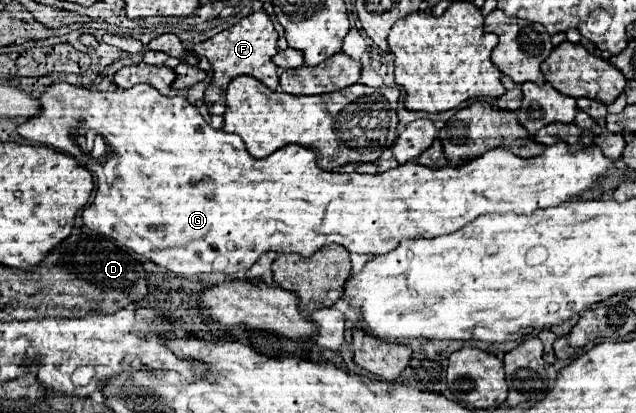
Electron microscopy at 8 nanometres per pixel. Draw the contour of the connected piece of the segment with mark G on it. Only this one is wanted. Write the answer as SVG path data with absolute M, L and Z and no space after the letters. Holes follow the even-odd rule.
M54 82L50 86L44 88L44 92L40 94L40 114L34 118L28 118L24 124L20 124L16 130L18 134L32 142L32 144L46 144L52 146L60 152L70 154L78 164L82 164L86 170L92 172L92 176L96 178L96 192L94 192L94 200L92 204L88 204L88 208L84 208L82 212L82 222L100 236L118 241L120 246L128 246L134 252L142 254L144 258L152 260L156 266L166 268L170 272L176 272L184 278L190 278L194 274L200 272L224 272L224 274L236 274L236 272L246 272L258 258L260 254L274 250L274 252L298 252L302 256L312 256L316 250L320 250L322 246L328 244L340 244L344 246L348 252L358 252L358 254L384 254L390 252L398 246L398 242L402 242L404 238L434 238L434 236L442 236L442 234L452 234L460 228L464 228L466 224L470 224L472 220L476 220L482 214L532 214L538 208L550 208L550 206L560 206L568 200L578 198L582 192L592 190L596 186L600 186L608 176L620 172L620 168L616 166L616 162L612 158L606 158L602 154L602 150L598 146L586 146L582 150L572 150L570 144L566 142L556 142L552 146L548 146L544 150L542 156L532 156L532 158L520 158L516 154L512 154L508 148L492 148L488 152L484 152L482 156L464 160L462 164L446 164L442 168L430 168L430 166L422 166L422 164L414 164L414 162L406 162L402 166L396 166L392 170L386 172L378 172L378 174L340 174L340 172L326 172L316 164L316 154L314 150L308 150L306 146L298 146L298 144L288 144L280 150L276 150L274 154L256 160L248 154L248 150L244 148L244 142L240 140L240 136L236 134L228 134L222 130L214 130L198 112L196 106L192 106L184 96L162 96L154 86L146 86L146 84L136 84L130 90L122 90L116 88L114 92L100 92L100 90L88 90L82 86L74 86L68 82ZM96 136L102 136L104 144L108 146L106 154L102 158L94 158L92 156L92 148L94 148L94 140Z

